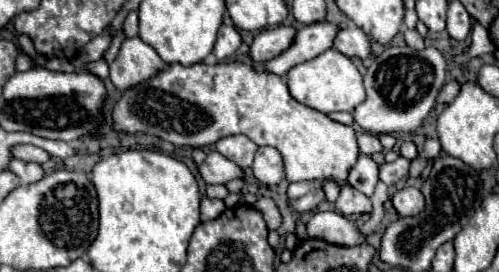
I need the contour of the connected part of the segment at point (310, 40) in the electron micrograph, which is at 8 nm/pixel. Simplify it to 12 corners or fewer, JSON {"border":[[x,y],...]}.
{"border":[[301,27],[291,47],[263,69],[283,77],[293,65],[331,49],[339,27]]}

